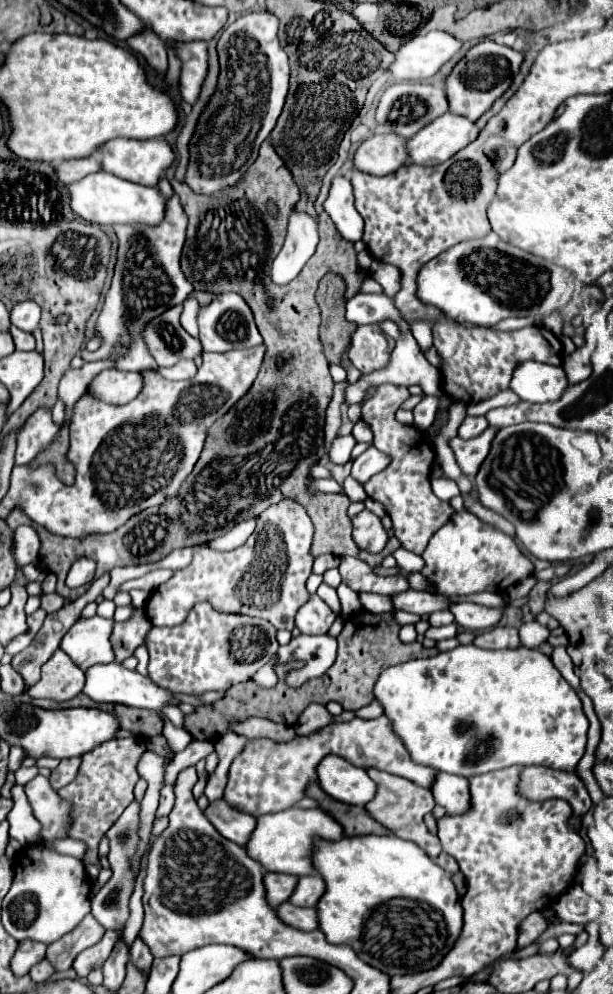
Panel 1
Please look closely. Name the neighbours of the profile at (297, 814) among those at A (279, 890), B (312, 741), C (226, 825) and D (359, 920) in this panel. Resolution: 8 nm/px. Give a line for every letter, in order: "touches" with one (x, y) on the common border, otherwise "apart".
A: touches (283, 872)
B: touches (276, 812)
C: touches (251, 833)
D: touches (312, 847)

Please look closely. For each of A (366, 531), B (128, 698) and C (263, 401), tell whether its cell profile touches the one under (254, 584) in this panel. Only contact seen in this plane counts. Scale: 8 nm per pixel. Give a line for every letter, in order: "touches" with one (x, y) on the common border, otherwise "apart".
A: apart
B: apart
C: touches (305, 512)

